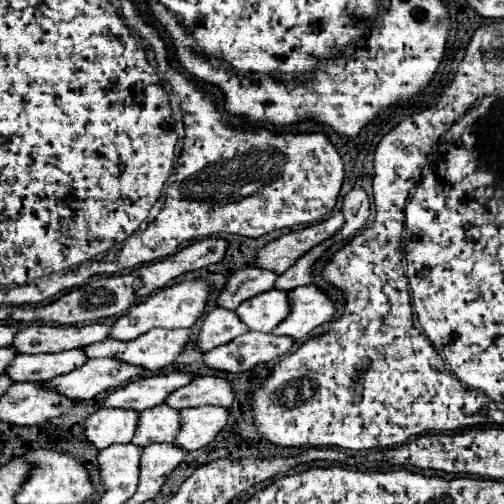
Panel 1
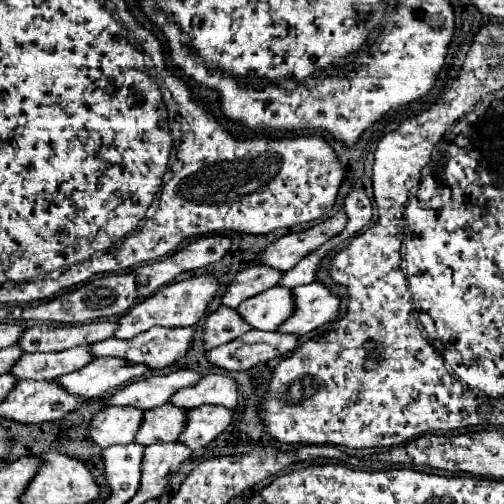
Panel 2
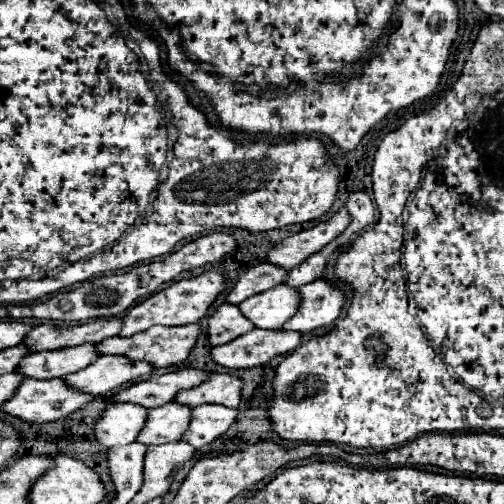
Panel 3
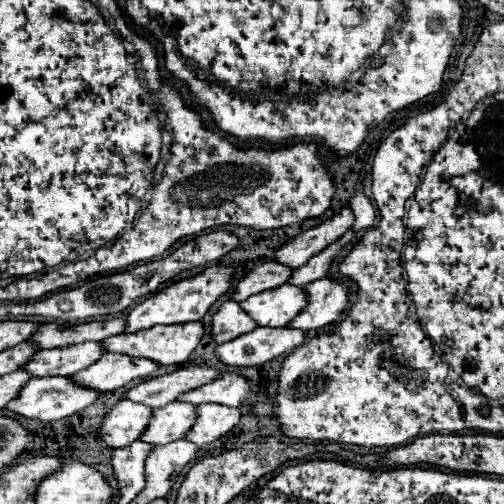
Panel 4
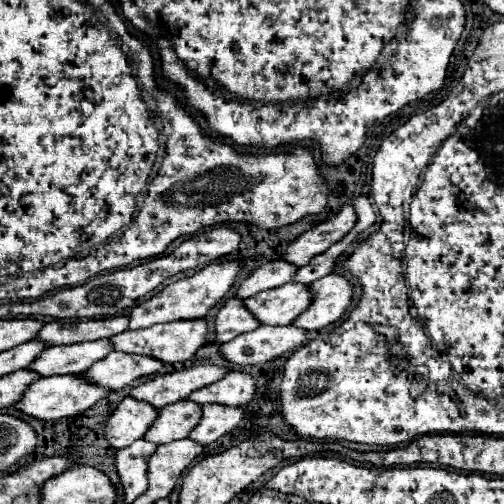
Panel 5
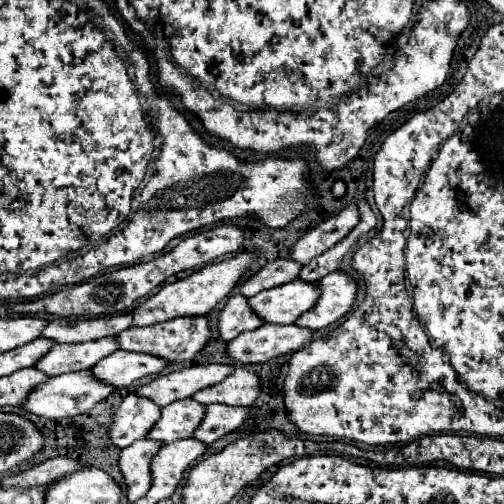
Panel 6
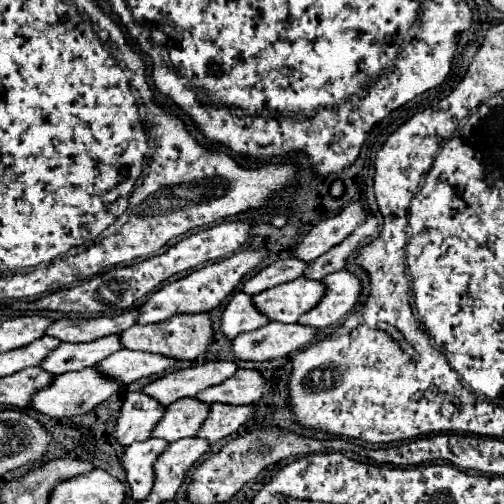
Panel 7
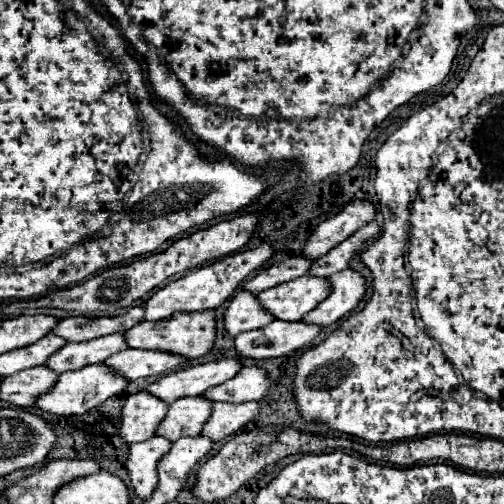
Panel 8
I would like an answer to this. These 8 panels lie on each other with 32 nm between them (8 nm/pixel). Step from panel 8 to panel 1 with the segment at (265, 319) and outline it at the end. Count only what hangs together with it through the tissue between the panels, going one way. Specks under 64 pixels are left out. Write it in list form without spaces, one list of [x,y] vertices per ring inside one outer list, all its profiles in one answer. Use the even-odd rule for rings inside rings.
[[[214,308],[204,318],[200,338],[198,338],[198,346],[202,352],[208,352],[216,346],[232,342],[236,336],[240,336],[244,332],[248,332],[248,328],[242,320],[238,320],[234,310]]]

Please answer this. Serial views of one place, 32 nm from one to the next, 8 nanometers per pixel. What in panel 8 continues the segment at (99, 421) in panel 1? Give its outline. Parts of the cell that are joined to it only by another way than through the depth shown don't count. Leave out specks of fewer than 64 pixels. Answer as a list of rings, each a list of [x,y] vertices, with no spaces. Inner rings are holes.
[[[146,390],[128,394],[120,424],[122,438],[128,444],[150,440],[156,434],[160,420],[164,420],[164,416],[168,414],[168,408],[170,408],[168,402],[160,400],[158,396],[152,396]]]

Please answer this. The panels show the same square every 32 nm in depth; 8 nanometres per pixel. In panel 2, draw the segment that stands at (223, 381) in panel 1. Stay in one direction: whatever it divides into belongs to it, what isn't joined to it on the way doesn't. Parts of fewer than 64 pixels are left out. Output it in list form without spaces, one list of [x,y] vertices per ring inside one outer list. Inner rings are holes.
[[[210,374],[204,376],[200,384],[176,392],[172,396],[172,404],[180,408],[198,408],[202,404],[220,404],[226,408],[236,408],[238,384],[226,374]]]

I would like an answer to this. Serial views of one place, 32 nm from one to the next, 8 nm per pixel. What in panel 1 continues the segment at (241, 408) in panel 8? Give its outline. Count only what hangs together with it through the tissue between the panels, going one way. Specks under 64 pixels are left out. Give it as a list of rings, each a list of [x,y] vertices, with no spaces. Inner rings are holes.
[[[220,406],[186,408],[186,410],[180,410],[180,414],[182,414],[182,428],[174,444],[186,450],[198,450],[210,444],[230,418],[230,412]]]

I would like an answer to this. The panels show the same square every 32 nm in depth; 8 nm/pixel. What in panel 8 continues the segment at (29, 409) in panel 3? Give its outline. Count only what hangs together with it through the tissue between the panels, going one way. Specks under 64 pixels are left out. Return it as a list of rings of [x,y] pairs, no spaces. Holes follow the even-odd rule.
[[[104,362],[92,364],[92,366],[76,370],[76,372],[64,372],[58,378],[58,384],[38,398],[36,406],[44,412],[50,412],[50,414],[62,414],[62,416],[84,414],[90,408],[102,404],[104,400],[118,396],[118,394],[124,394],[126,386],[128,386],[128,380],[124,380],[124,376],[120,376],[118,372],[112,372],[112,368],[106,368]]]

